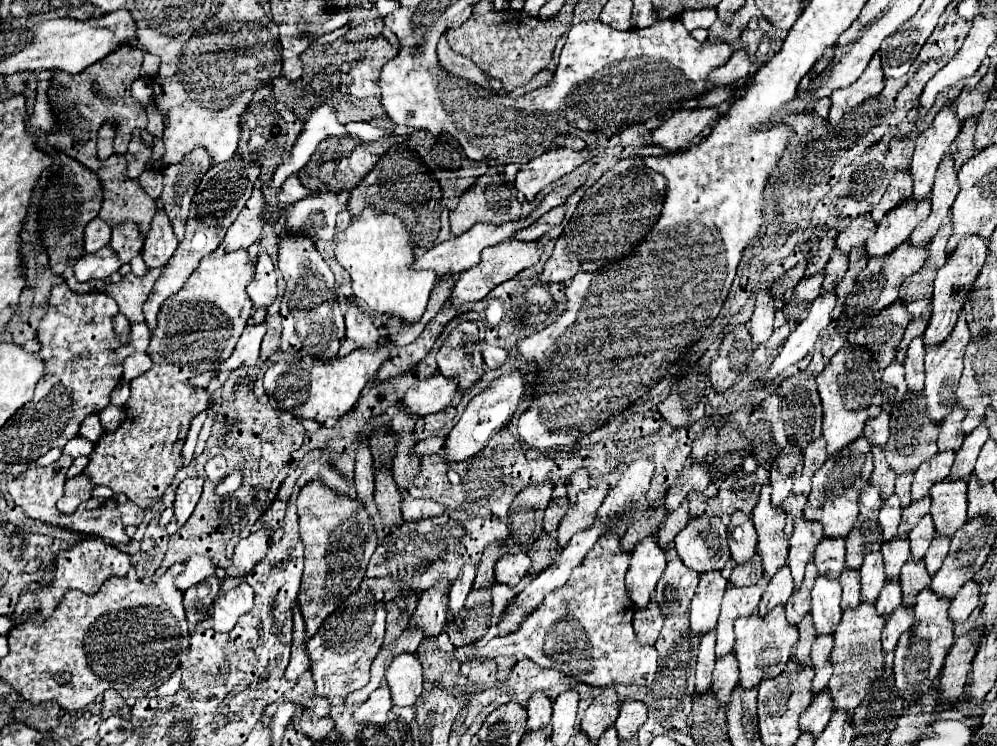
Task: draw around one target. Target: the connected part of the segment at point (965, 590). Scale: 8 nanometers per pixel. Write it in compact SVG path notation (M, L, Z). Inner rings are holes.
M967 580L963 588L955 594L951 608L949 608L949 618L953 622L965 622L971 612L979 606L979 582L977 580Z

